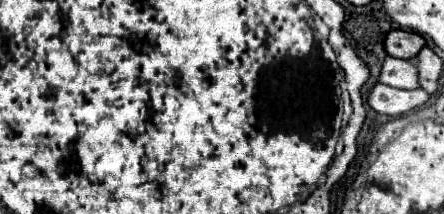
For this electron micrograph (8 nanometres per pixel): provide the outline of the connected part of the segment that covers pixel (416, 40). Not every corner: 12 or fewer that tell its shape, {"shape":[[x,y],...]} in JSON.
{"shape":[[391,30],[385,52],[411,60],[425,46],[419,34]]}

